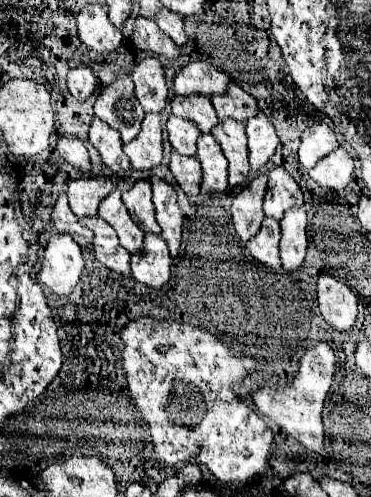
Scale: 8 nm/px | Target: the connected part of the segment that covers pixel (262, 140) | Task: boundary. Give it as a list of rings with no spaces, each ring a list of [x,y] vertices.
[[[258,113],[248,121],[248,149],[250,149],[250,167],[252,171],[262,169],[274,155],[278,145],[278,135],[272,121]]]

